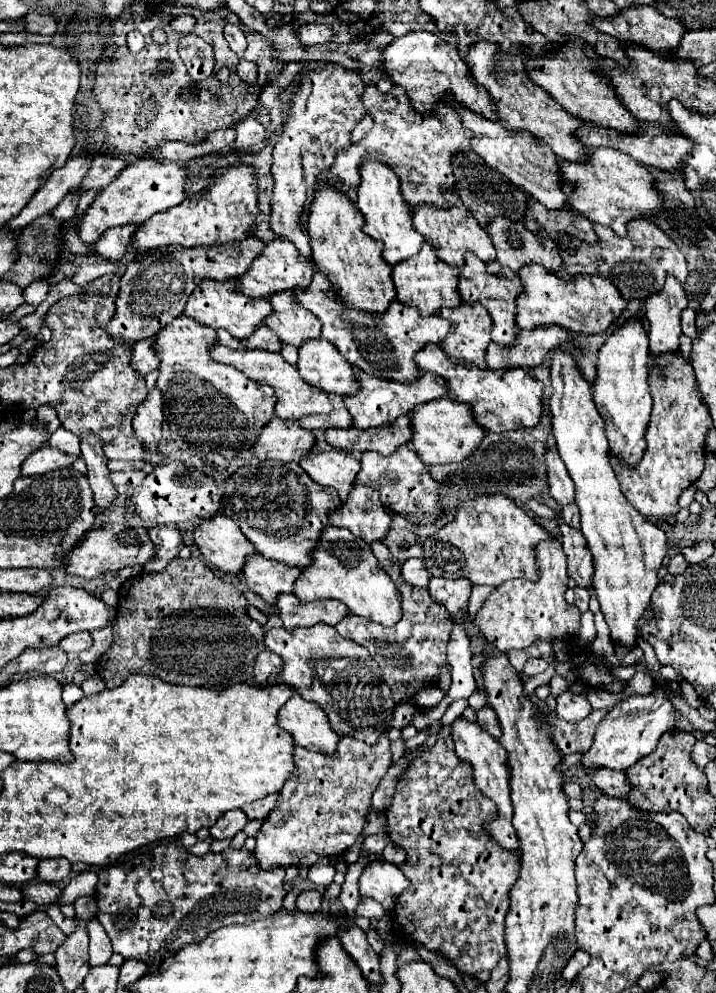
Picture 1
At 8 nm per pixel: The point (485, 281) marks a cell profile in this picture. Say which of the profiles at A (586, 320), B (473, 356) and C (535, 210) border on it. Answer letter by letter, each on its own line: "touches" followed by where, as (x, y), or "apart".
A: touches (516, 300)
B: touches (488, 313)
C: apart

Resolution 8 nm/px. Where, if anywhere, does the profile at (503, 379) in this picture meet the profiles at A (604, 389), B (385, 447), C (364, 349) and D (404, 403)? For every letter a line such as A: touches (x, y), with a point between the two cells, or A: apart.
A: apart
B: apart
C: touches (419, 351)
D: touches (440, 377)

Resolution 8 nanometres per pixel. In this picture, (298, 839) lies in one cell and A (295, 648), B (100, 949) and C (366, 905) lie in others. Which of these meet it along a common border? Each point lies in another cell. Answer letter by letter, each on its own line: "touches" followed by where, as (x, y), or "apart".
A: touches (363, 741)
B: apart
C: apart

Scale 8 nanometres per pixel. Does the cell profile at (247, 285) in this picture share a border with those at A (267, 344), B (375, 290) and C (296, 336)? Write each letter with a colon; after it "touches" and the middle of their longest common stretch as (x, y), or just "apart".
A: apart
B: touches (314, 262)
C: touches (279, 291)

